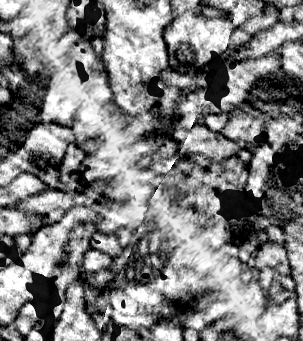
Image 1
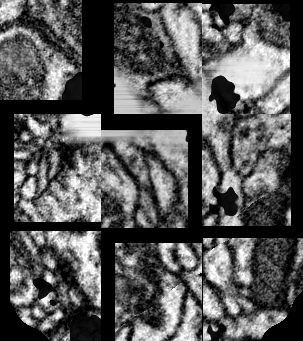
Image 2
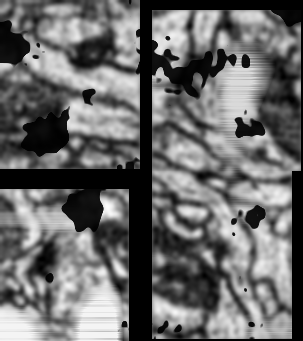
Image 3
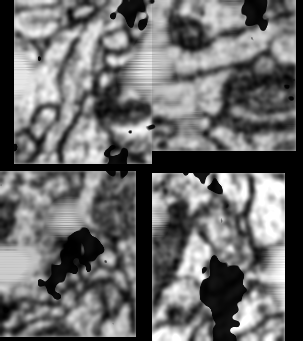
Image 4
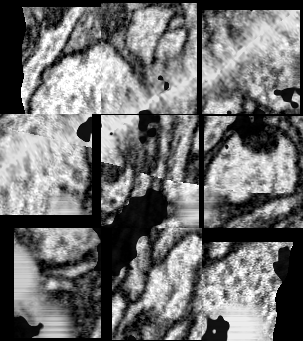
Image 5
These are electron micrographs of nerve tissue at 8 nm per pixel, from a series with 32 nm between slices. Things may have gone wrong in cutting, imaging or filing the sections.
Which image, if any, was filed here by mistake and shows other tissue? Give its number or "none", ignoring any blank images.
5

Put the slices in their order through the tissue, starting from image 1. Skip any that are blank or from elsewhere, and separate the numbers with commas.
1, 4, 3, 2

